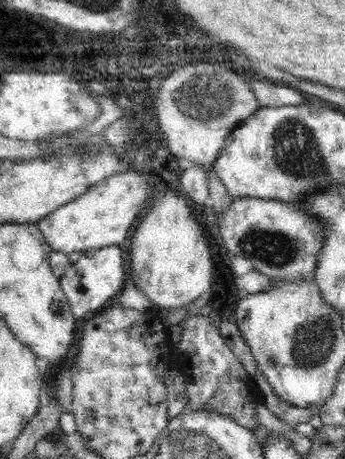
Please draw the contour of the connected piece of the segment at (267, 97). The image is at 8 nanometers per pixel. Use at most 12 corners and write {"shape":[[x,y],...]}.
{"shape":[[248,84],[261,107],[295,106],[311,102],[294,88]]}

